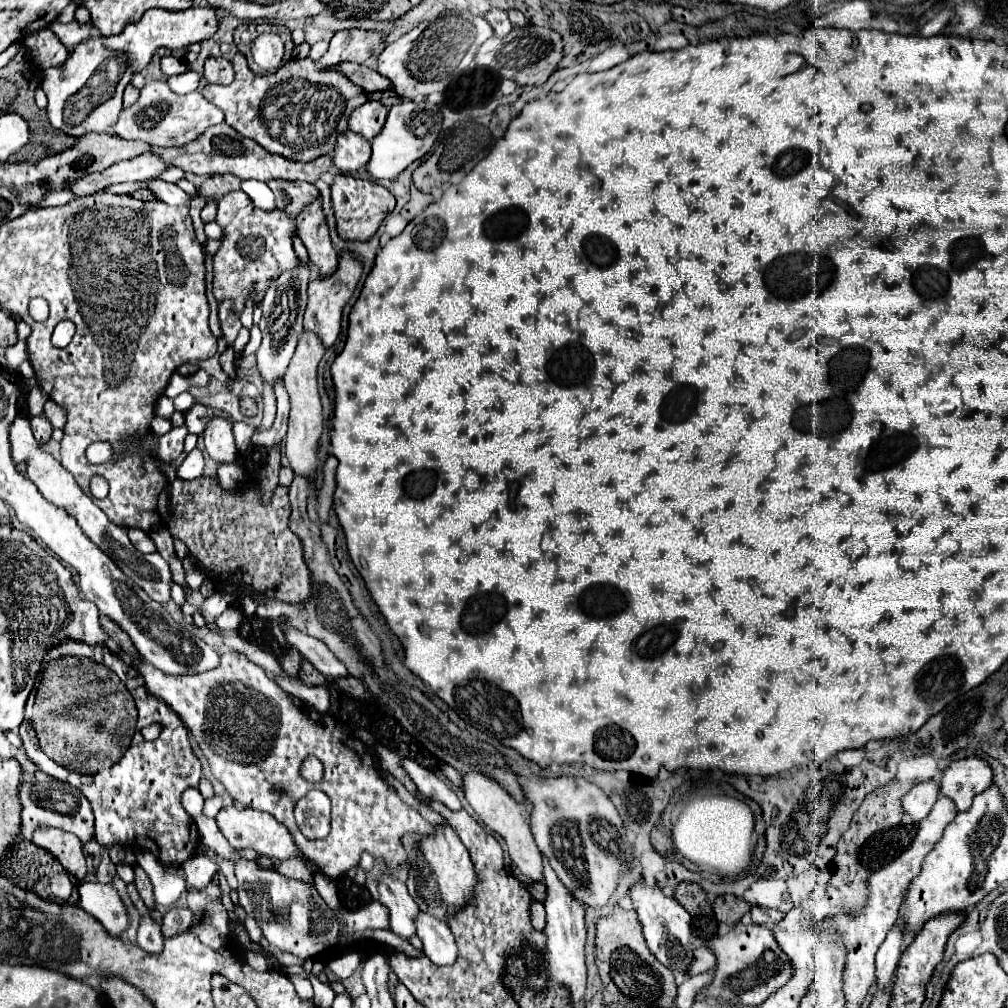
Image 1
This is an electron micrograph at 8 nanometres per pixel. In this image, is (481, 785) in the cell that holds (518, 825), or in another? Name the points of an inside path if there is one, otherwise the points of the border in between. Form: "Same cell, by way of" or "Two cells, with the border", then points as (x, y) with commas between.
Same cell, by way of (500, 810)

